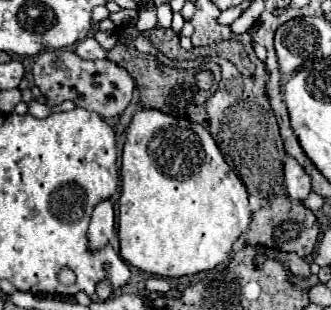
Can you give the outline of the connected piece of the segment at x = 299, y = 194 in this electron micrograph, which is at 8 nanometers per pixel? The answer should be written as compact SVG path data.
M286 157L286 161L284 161L284 185L286 185L288 197L292 201L306 201L312 191L310 177L292 157Z

